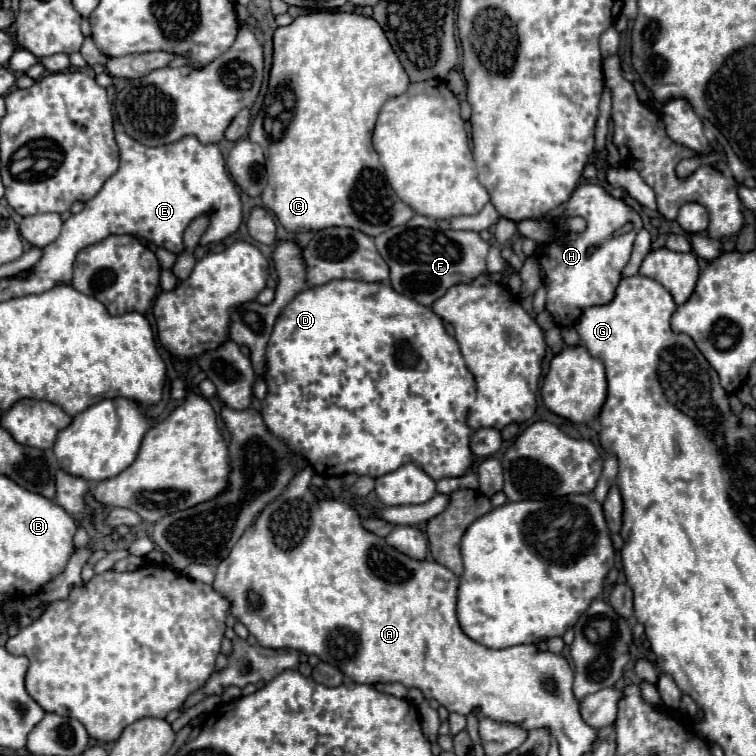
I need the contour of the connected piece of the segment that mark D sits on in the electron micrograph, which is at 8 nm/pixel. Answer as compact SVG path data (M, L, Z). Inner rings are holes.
M332 280L324 286L304 288L302 292L298 292L282 308L282 312L274 324L274 332L270 336L268 350L266 350L264 380L268 386L266 398L262 400L264 424L272 430L274 436L284 440L294 452L302 454L308 460L308 464L314 466L314 472L320 474L322 478L344 476L344 474L358 474L358 476L366 474L366 476L378 478L378 476L394 472L400 466L412 462L420 470L424 470L432 480L438 482L442 478L452 478L452 476L460 478L474 464L474 454L470 450L472 430L470 430L466 418L468 418L468 408L476 398L476 382L464 364L458 342L446 332L442 318L436 316L432 312L432 308L418 304L414 298L398 294L388 282L366 284L366 282L352 282L352 280Z

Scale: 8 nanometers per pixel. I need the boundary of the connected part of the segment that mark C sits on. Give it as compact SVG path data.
M314 12L314 14L302 14L298 18L294 18L294 22L290 26L278 28L274 32L274 64L270 70L270 84L268 84L268 94L264 98L264 106L260 110L260 114L254 118L252 128L250 128L250 140L260 144L266 156L266 172L268 176L268 184L266 190L262 192L262 202L268 210L272 210L278 218L278 222L294 234L302 234L302 232L316 232L316 230L324 230L324 228L332 228L332 226L346 226L346 228L354 228L360 230L368 236L378 236L384 230L390 230L394 226L402 226L404 222L408 222L414 216L414 210L410 206L406 206L396 192L390 188L390 184L386 182L386 174L384 168L380 166L378 154L372 148L372 132L374 132L374 124L378 118L378 112L382 108L382 104L394 96L400 96L406 92L410 80L408 74L404 72L404 66L400 64L398 56L394 54L384 30L380 28L380 24L374 18L364 18L362 14L352 14L352 12Z

